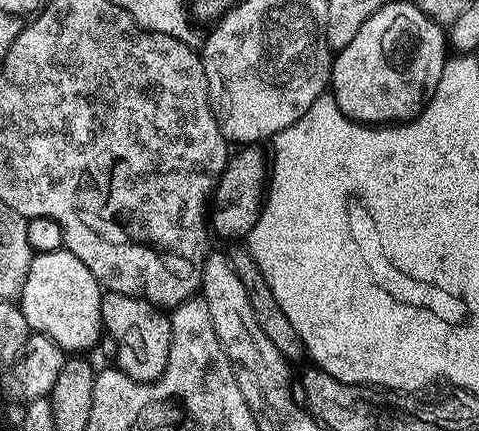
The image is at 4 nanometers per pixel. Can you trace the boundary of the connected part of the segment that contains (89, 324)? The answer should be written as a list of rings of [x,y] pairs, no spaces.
[[[60,249],[34,254],[21,287],[19,306],[30,332],[51,337],[67,353],[89,353],[103,339],[101,297],[103,288],[79,257]]]

